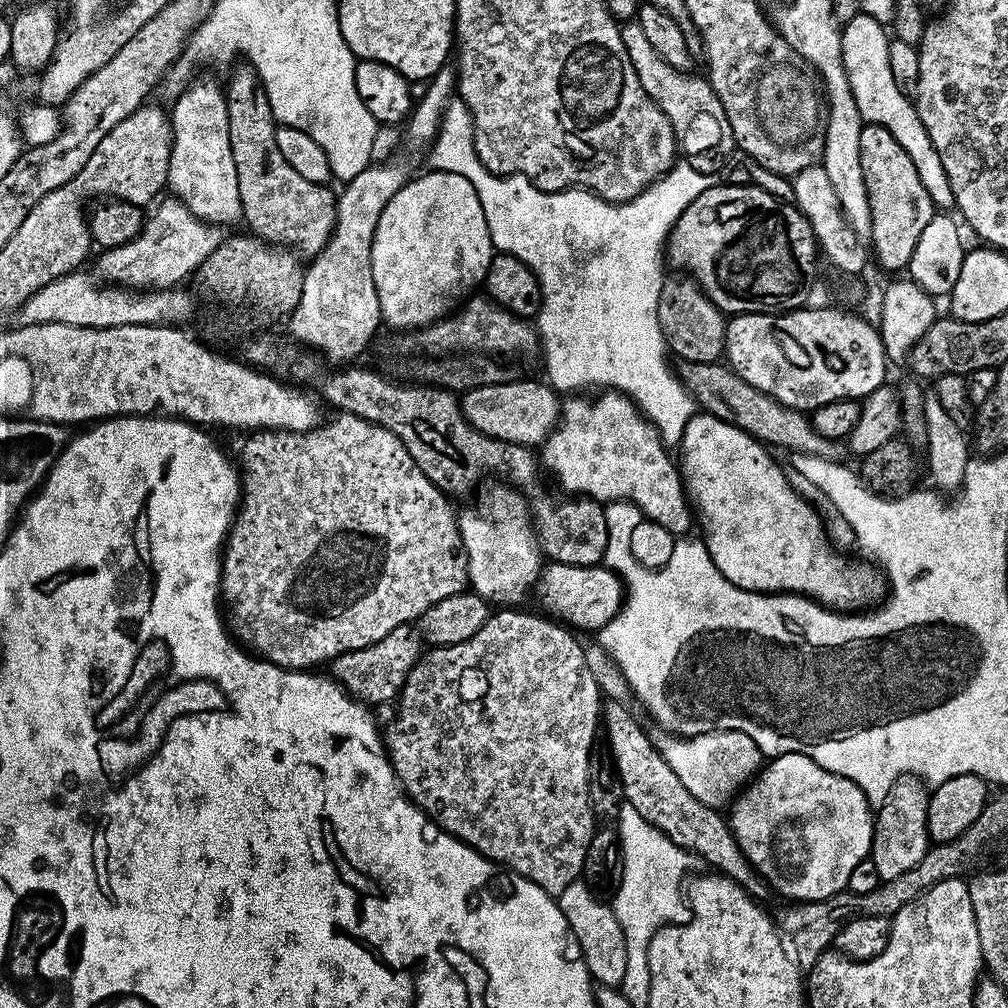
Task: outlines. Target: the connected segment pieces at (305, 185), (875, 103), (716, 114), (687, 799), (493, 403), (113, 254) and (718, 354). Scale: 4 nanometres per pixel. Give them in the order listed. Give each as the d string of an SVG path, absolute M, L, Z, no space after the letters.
M243 66L226 83L226 95L228 97L228 113L230 114L230 154L234 154L234 166L238 170L238 194L242 202L242 220L246 225L247 231L253 236L259 236L262 240L267 240L270 244L275 244L282 248L291 248L293 252L304 258L313 258L319 255L320 251L326 246L326 242L332 237L332 231L336 225L336 202L337 193L331 192L328 184L315 184L314 182L306 182L306 178L302 178L302 174L298 174L298 170L294 170L294 166L290 166L290 162L286 162L286 157L282 155L282 150L278 150L278 138L276 137L277 121L270 110L270 102L266 98L263 86L260 85L260 79L256 73L256 69L251 66Z
M863 14L853 16L851 20L843 25L840 34L840 41L842 42L842 62L846 66L846 78L850 78L850 90L854 92L854 102L858 104L858 114L864 124L877 124L878 126L882 126L886 130L890 130L890 134L894 134L894 138L898 138L902 150L906 150L906 154L910 154L910 162L914 162L914 170L918 170L918 178L922 178L922 186L926 186L926 194L930 194L933 205L940 210L951 209L953 205L955 205L956 199L954 198L954 190L950 190L950 178L946 178L946 170L942 170L942 158L938 158L938 150L934 150L934 142L930 142L930 134L926 134L926 126L922 126L922 122L916 113L915 103L910 99L909 93L898 90L898 82L894 82L894 74L890 70L890 50L888 49L889 39L890 36L886 31L885 25L879 24L874 18L870 18Z
M628 22L620 29L622 46L626 46L626 54L630 54L630 66L634 66L634 74L638 74L638 82L646 94L666 114L670 126L676 135L676 146L683 163L689 164L704 176L719 173L725 160L736 148L736 139L730 130L730 118L726 118L726 110L722 110L722 102L718 94L703 75L691 76L691 71L670 66L654 46L646 38L646 33L638 22Z
M605 699L602 704L602 732L608 735L608 744L612 747L610 757L624 788L627 807L638 810L680 848L687 849L697 857L702 856L706 863L713 864L716 867L713 869L726 874L734 883L742 886L749 896L760 902L773 899L774 893L767 880L742 854L732 833L731 823L725 817L723 820L717 809L698 802L698 798L694 798L694 794L690 794L690 790L678 782L678 774L670 770L670 762L662 758L659 747L644 733L643 726L636 721L635 714L628 706L623 700Z
M508 378L499 384L480 384L467 389L462 396L462 407L464 417L482 434L515 444L539 446L556 427L562 400L547 383Z
M161 199L151 209L153 212L145 219L142 230L134 239L121 248L109 248L99 253L100 272L108 279L105 281L115 282L128 290L175 288L183 285L183 280L187 276L189 279L196 267L214 254L222 239L221 229L190 214L188 207L179 200L167 199Z
M676 274L673 280L672 277L665 279L658 294L658 326L664 335L667 351L673 357L715 364L724 356L724 339L728 329L725 313L687 274Z

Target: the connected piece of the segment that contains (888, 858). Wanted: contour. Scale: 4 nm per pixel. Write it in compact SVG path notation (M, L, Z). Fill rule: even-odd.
M905 774L897 778L894 786L890 786L886 802L882 802L875 809L870 858L881 881L898 878L898 874L906 874L906 870L918 866L918 862L922 862L922 858L928 853L929 795L929 789L921 777Z

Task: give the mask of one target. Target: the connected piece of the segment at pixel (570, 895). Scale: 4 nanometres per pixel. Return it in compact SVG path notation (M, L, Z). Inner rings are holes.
M578 879L570 882L566 890L562 890L558 903L576 947L582 950L593 981L597 985L619 986L626 974L626 938L622 934L622 926L614 914L611 903L604 901L603 904L599 898L601 899L583 879Z

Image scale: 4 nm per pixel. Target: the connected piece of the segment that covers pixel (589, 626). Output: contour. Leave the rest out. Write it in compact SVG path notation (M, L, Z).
M545 563L540 569L540 576L536 579L534 593L549 608L557 621L563 622L569 629L577 630L581 628L584 632L599 633L601 628L605 628L611 620L615 618L624 607L626 589L623 580L616 573L610 571L600 564L594 566L570 566L569 564Z

